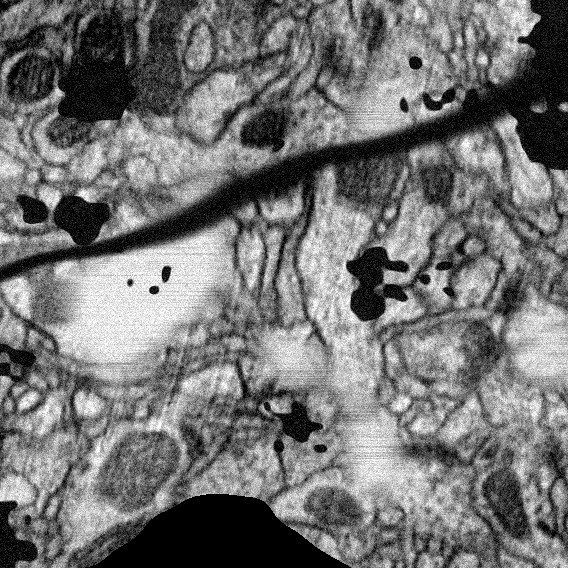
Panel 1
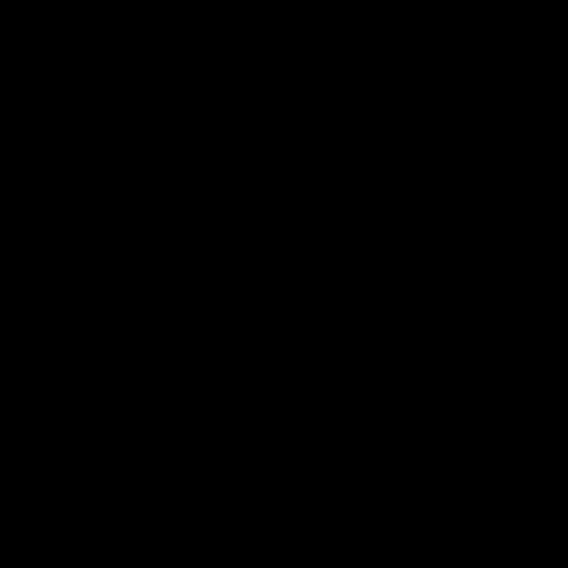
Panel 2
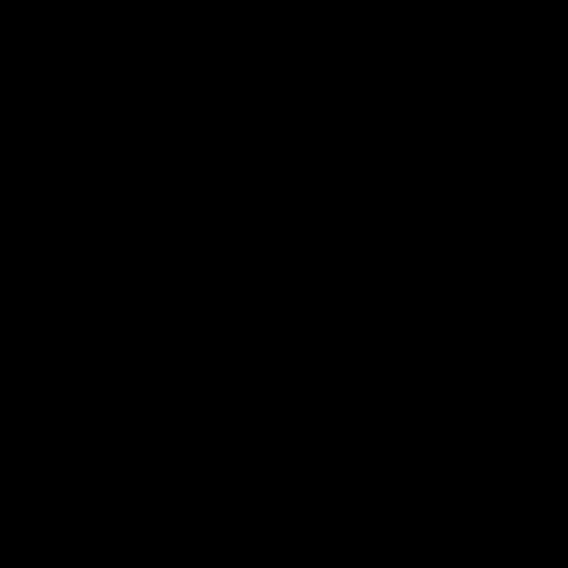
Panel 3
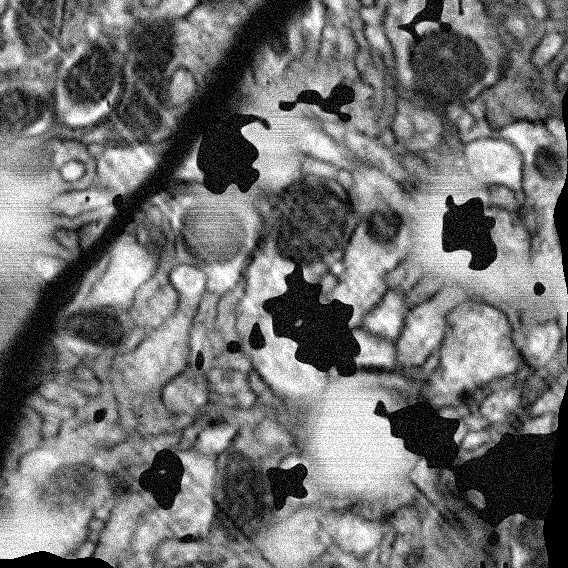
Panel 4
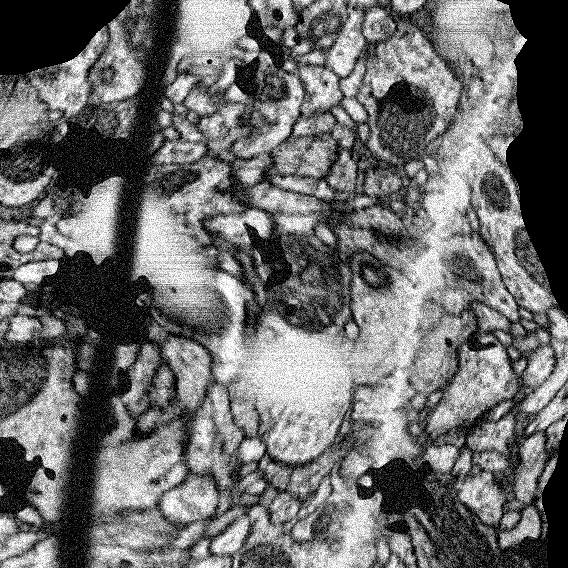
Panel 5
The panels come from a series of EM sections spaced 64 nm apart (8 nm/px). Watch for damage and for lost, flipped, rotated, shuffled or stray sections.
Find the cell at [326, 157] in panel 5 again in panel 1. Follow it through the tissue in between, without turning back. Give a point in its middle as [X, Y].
[387, 77]

